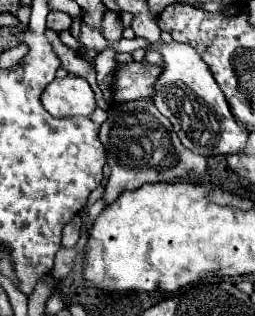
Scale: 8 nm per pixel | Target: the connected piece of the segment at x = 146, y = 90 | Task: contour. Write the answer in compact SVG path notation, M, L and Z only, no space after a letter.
M126 63L114 75L114 99L116 101L136 101L152 97L152 83L160 75L160 65L146 63Z

